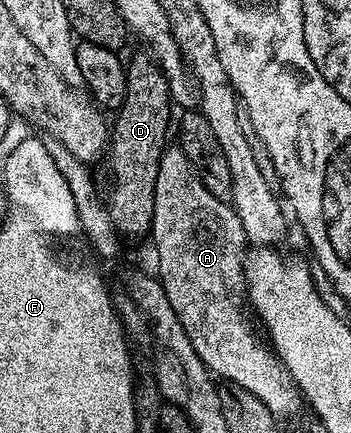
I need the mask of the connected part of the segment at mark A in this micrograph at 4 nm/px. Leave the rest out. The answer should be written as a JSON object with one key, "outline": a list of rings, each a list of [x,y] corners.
{"outline":[[[179,146],[166,147],[159,162],[151,241],[158,251],[157,276],[162,288],[208,371],[255,394],[274,417],[297,412],[301,404],[303,408],[303,397],[291,374],[272,347],[253,333],[254,321],[247,311],[247,239],[243,222],[232,203],[215,198],[203,186]]]}

